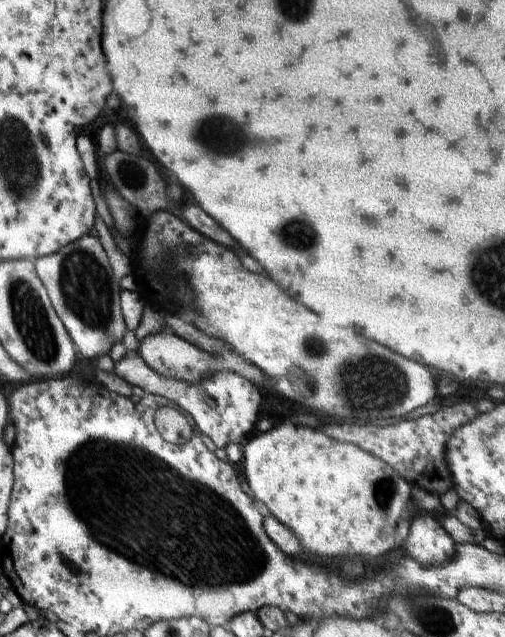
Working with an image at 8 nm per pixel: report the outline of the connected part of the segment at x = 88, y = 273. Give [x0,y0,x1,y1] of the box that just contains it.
[33,234,127,359]

